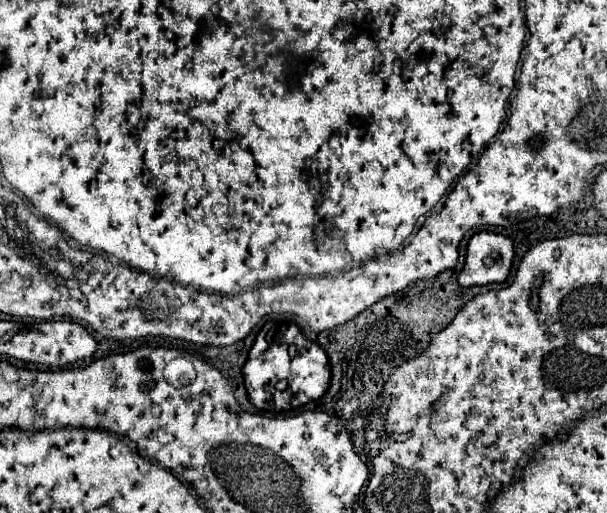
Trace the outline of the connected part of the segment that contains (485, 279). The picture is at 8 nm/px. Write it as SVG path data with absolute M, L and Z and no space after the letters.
M478 232L470 238L464 270L458 276L460 286L484 286L504 282L510 276L514 244L508 236Z

